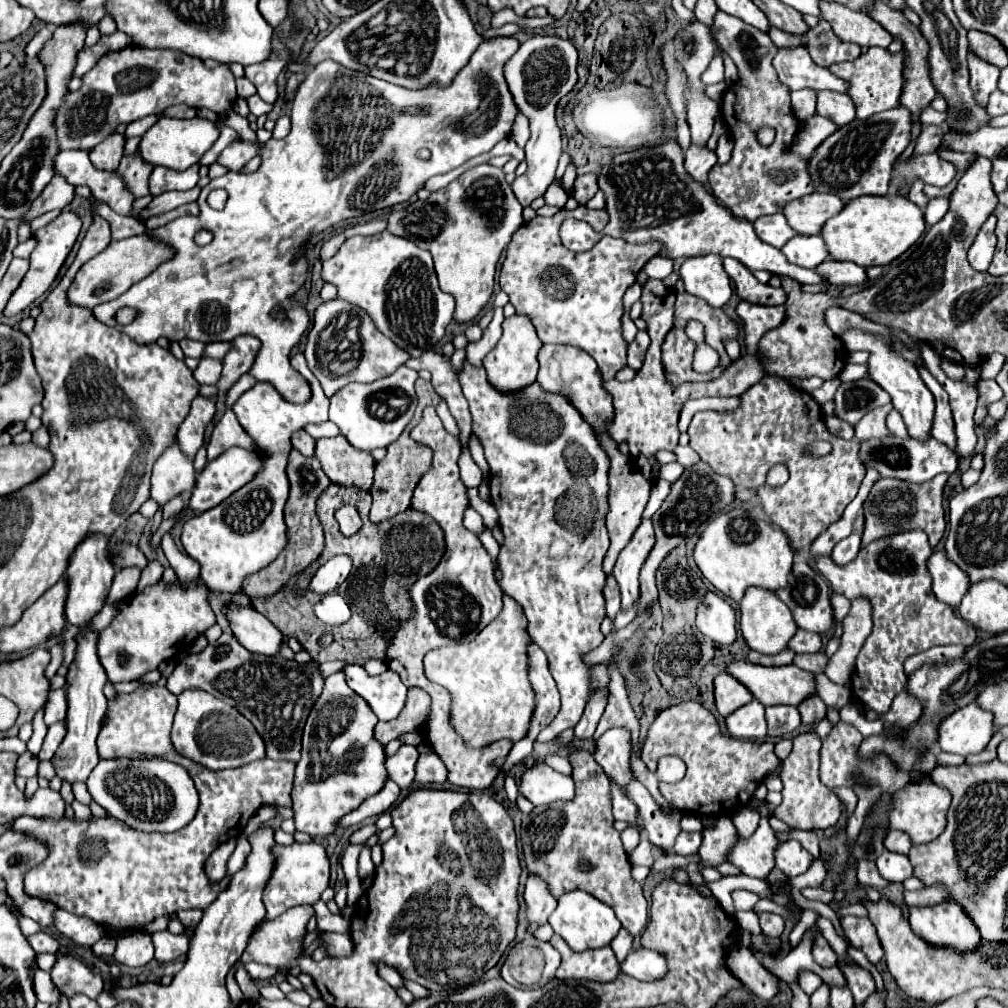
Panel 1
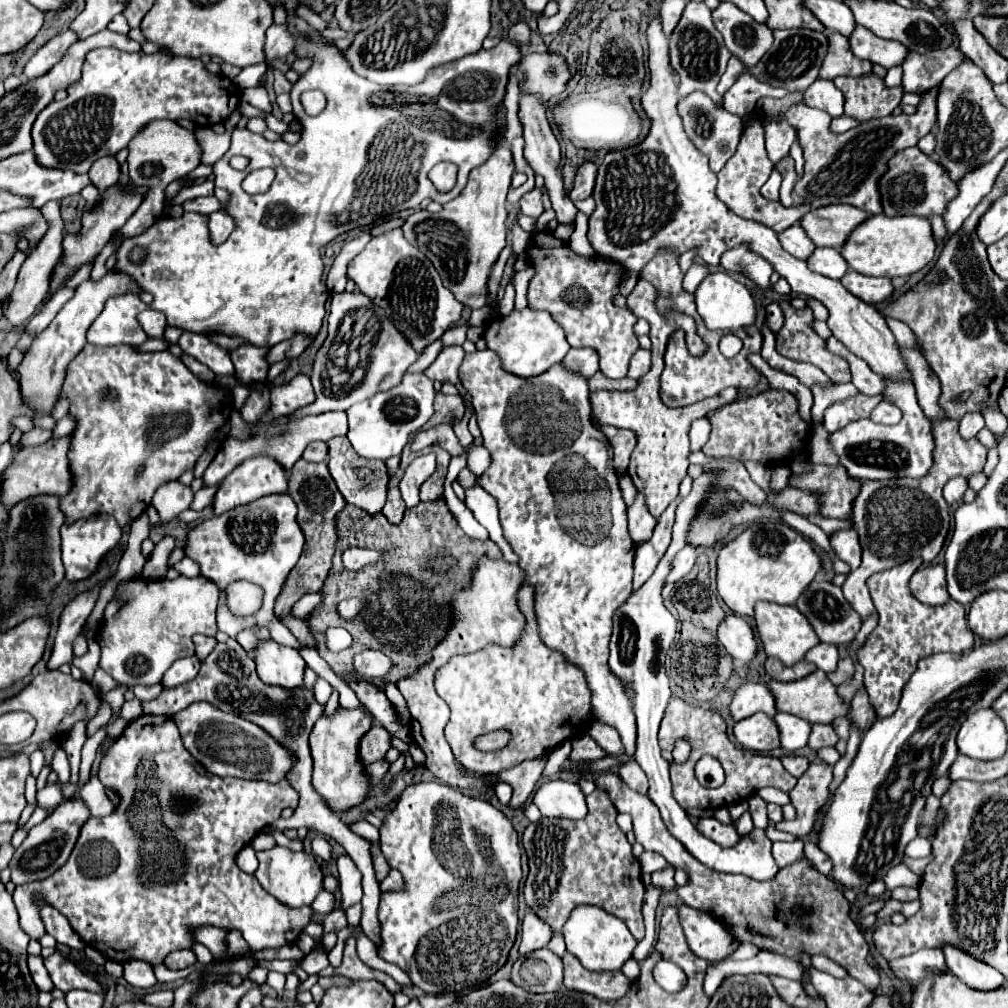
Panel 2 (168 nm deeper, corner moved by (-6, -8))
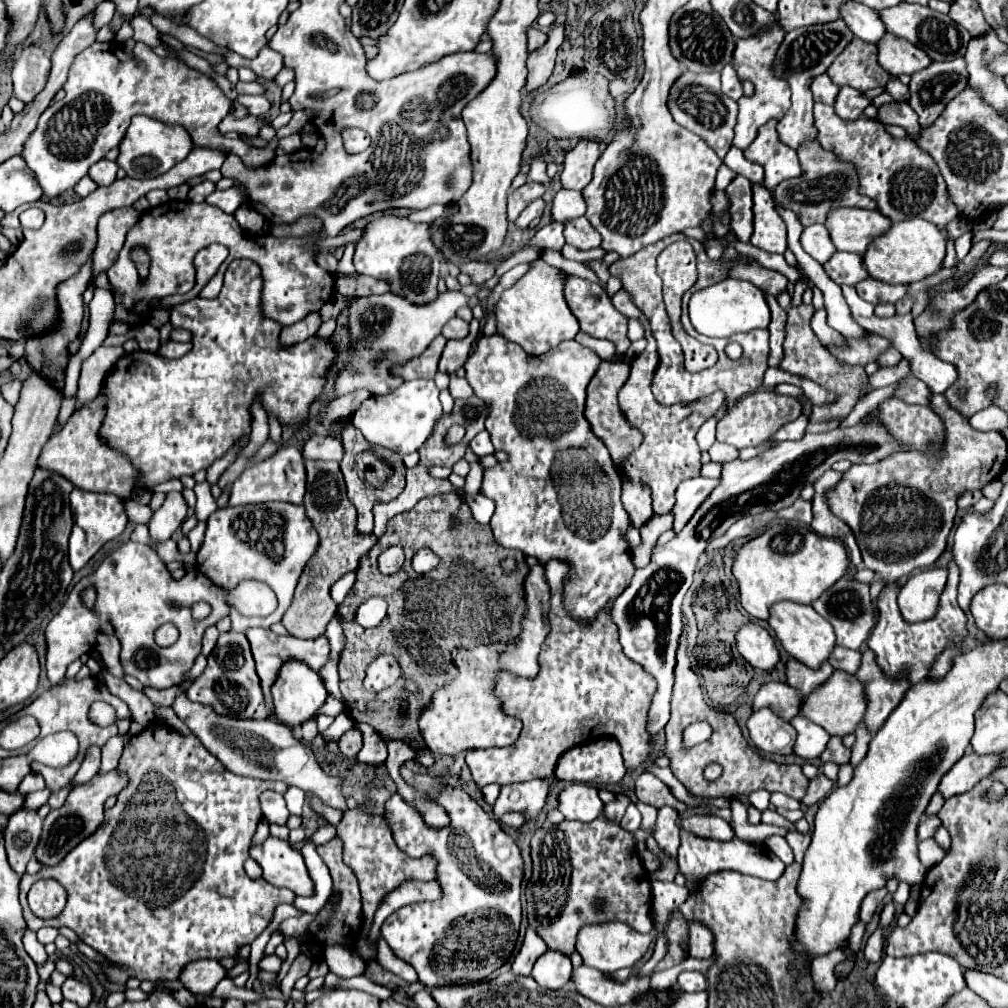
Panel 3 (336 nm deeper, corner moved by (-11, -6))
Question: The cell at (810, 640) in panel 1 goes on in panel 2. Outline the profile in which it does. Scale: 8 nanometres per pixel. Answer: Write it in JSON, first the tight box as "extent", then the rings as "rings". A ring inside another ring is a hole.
{"extent":[805,643,839,673],"rings":[[[819,643],[819,645],[815,645],[813,649],[807,651],[805,661],[817,665],[817,669],[827,673],[827,671],[835,671],[837,661],[839,661],[839,653],[837,653],[835,645],[831,645],[831,643]]]}

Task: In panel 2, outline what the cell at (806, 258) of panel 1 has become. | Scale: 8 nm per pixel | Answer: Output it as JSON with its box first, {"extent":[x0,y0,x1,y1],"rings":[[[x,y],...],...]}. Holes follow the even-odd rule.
{"extent":[807,247,847,279],"rings":[[[817,247],[807,261],[807,267],[819,275],[827,275],[831,279],[841,279],[847,273],[847,263],[841,259],[839,249]]]}

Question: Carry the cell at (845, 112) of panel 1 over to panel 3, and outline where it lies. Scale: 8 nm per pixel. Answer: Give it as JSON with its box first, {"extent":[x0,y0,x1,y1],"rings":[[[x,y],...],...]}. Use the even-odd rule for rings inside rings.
{"extent":[810,73,840,105],"rings":[[[826,73],[818,75],[818,77],[812,81],[810,89],[812,89],[812,93],[814,93],[814,101],[826,103],[826,105],[834,105],[834,101],[836,101],[836,93],[840,91],[840,87],[834,85],[832,79],[830,79]]]}

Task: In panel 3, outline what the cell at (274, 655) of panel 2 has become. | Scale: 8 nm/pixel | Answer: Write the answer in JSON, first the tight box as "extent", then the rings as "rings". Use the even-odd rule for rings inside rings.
{"extent":[272,661,328,727],"rings":[[[288,661],[288,665],[284,665],[280,677],[272,685],[272,697],[274,697],[276,721],[288,727],[300,727],[302,723],[310,721],[316,715],[316,711],[324,705],[328,693],[318,673],[312,673],[312,669],[306,669],[306,665],[300,661]]]}

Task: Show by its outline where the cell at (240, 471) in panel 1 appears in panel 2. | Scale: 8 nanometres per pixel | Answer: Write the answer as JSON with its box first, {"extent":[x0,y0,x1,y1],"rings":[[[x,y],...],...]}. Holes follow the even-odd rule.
{"extent":[213,457,287,515],"rings":[[[251,457],[239,463],[221,483],[213,499],[213,513],[223,515],[239,505],[247,505],[263,495],[285,493],[287,473],[273,459]]]}

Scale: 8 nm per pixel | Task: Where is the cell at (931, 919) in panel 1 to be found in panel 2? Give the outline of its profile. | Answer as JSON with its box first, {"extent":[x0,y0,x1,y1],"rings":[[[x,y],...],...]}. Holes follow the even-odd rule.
{"extent":[943,943,1005,991],"rings":[[[947,943],[943,947],[943,953],[945,953],[947,969],[953,975],[957,975],[963,983],[967,983],[967,985],[971,985],[975,989],[989,991],[989,989],[1001,987],[1005,983],[1005,977],[999,971],[995,971],[987,963],[971,957],[969,953],[965,953],[963,949],[959,949],[955,945]]]}

